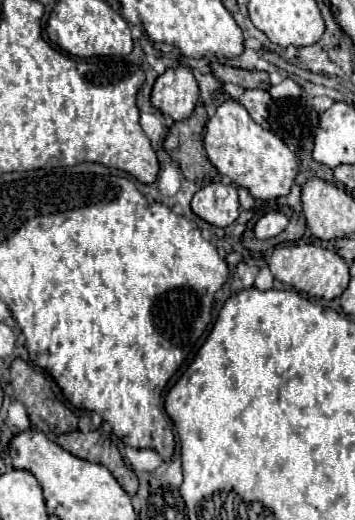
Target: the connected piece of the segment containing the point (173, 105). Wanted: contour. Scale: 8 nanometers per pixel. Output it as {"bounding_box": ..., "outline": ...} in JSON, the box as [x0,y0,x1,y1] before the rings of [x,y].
{"bounding_box":[151,67,199,121],"outline":[[[189,67],[167,69],[153,85],[151,103],[173,121],[187,119],[199,101],[199,85]]]}

